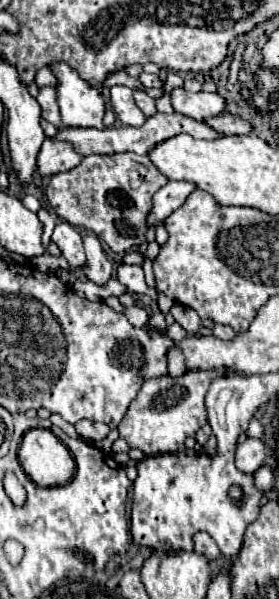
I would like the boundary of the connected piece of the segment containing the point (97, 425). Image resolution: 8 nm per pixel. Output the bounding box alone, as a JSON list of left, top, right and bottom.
[76,419,110,441]

